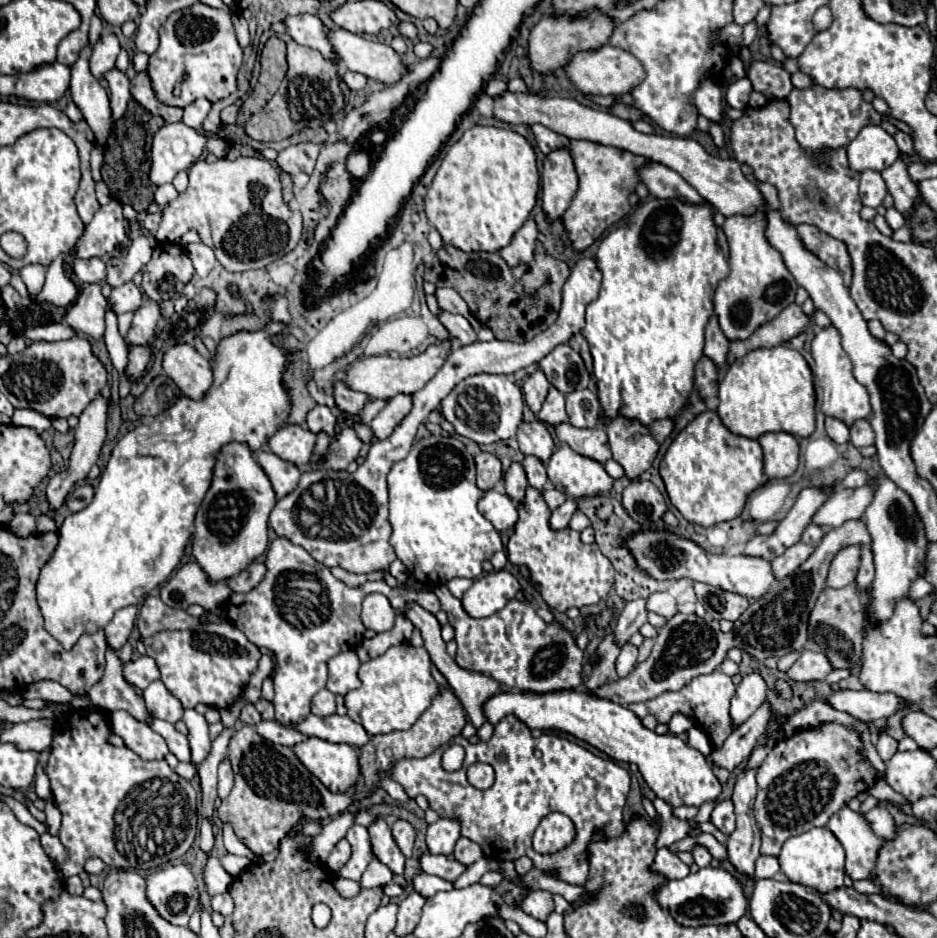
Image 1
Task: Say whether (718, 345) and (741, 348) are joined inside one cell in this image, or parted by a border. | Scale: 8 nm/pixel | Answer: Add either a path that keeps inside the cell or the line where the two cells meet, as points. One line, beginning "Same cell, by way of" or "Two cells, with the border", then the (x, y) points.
Two cells, with the border (728, 365), (727, 354), (729, 353), (729, 346), (731, 342)

